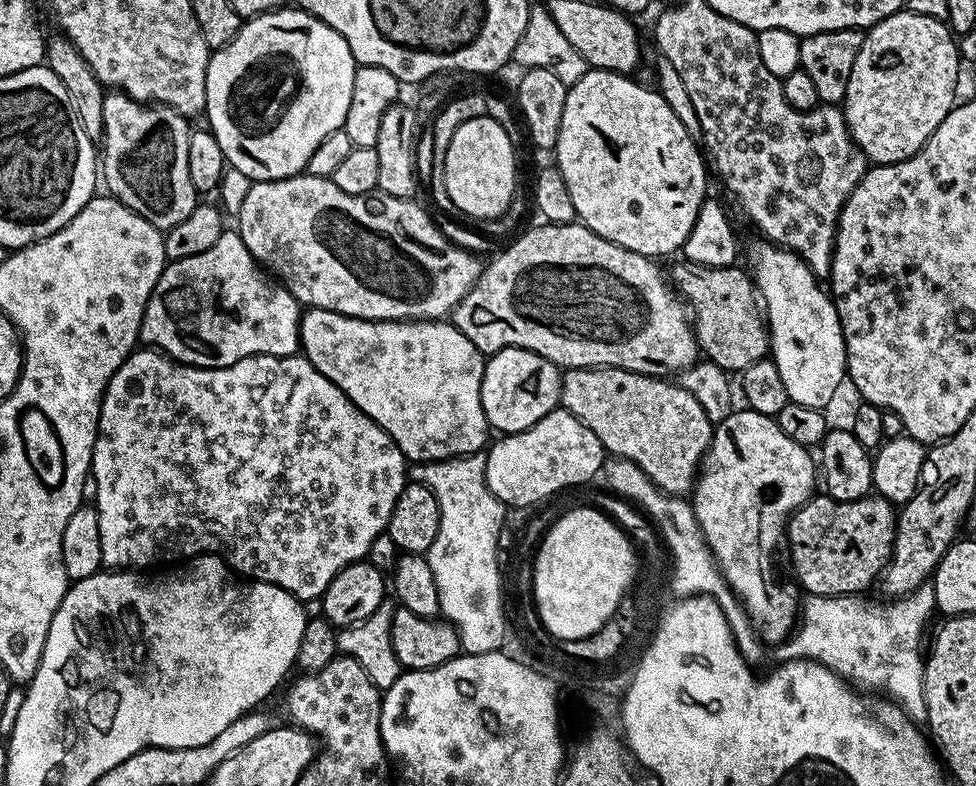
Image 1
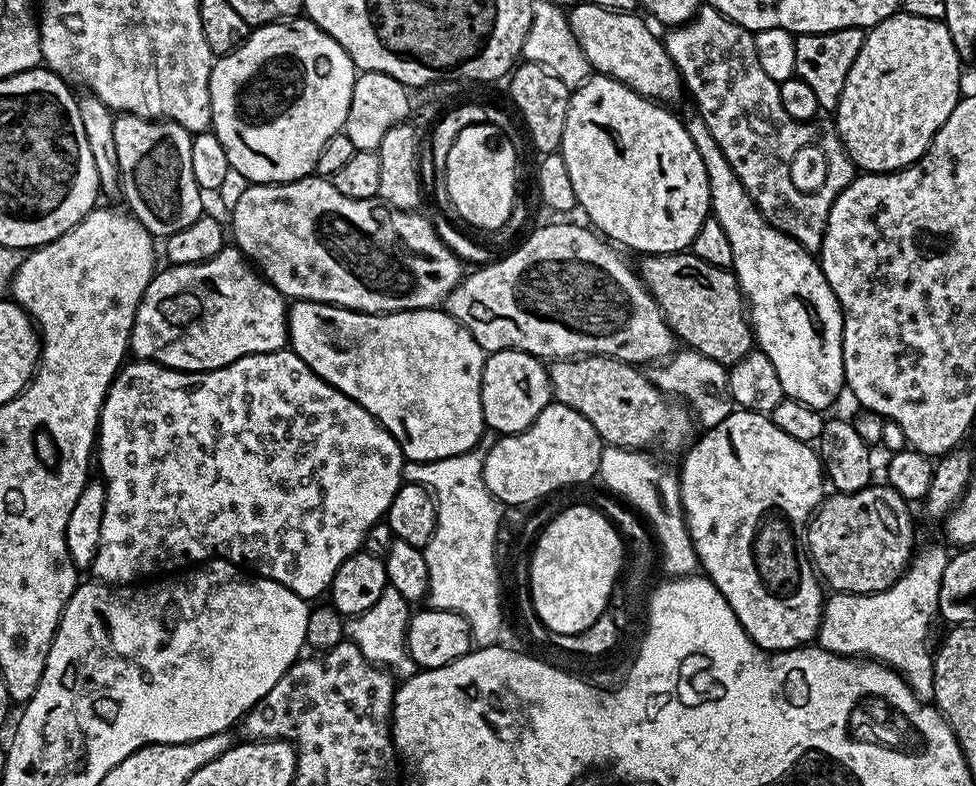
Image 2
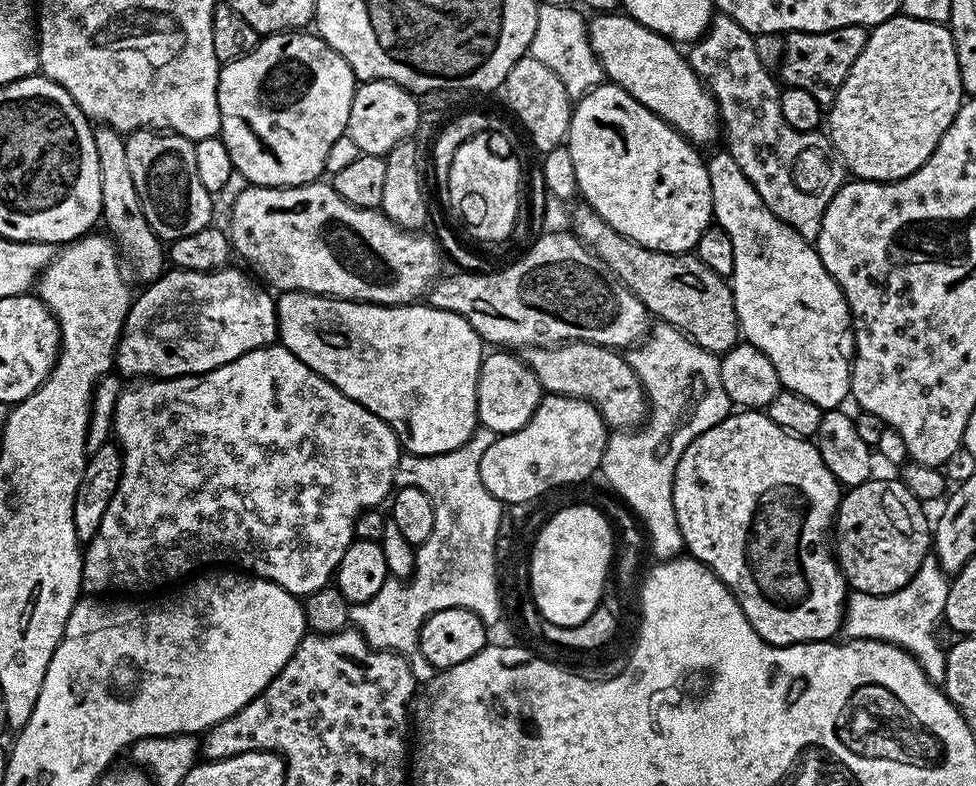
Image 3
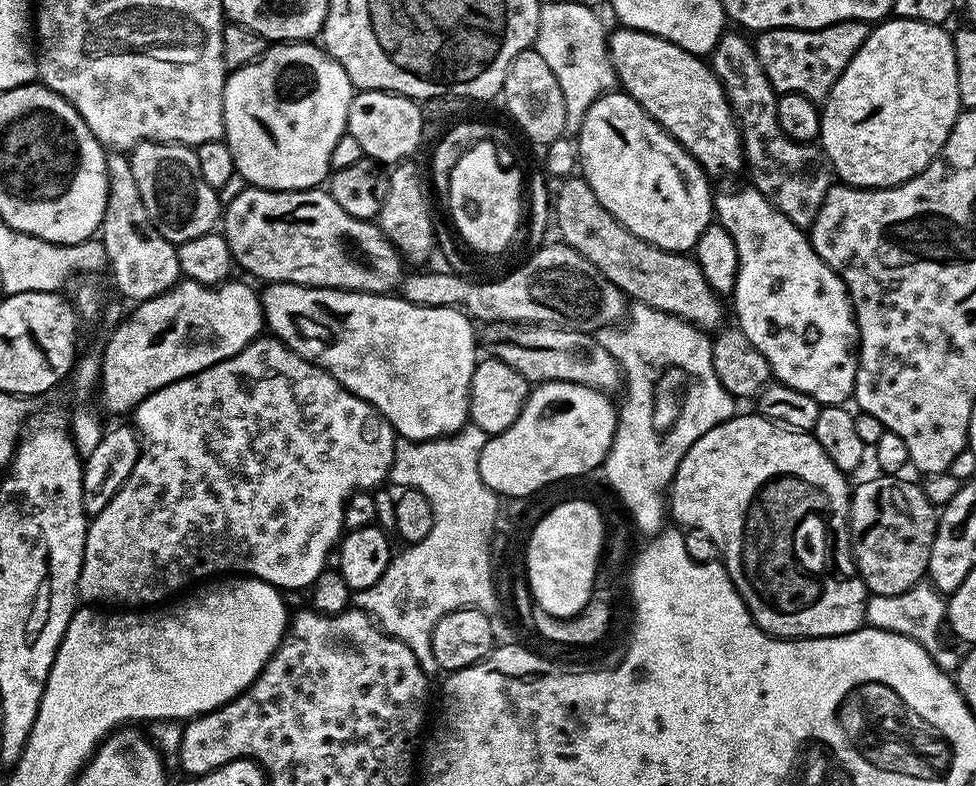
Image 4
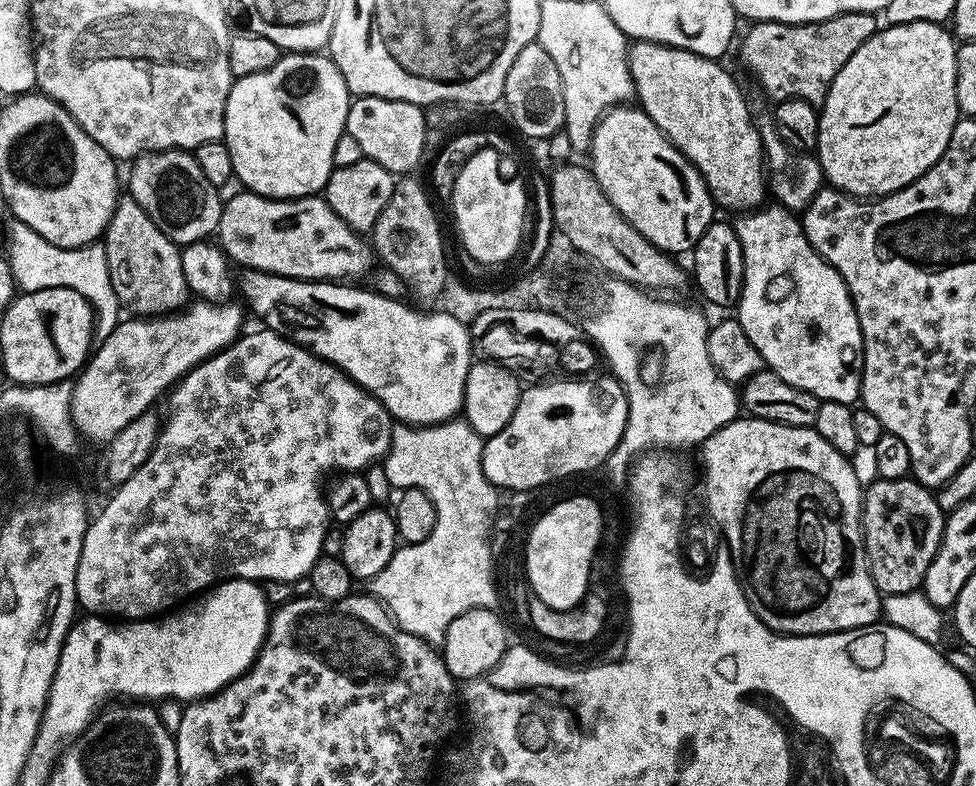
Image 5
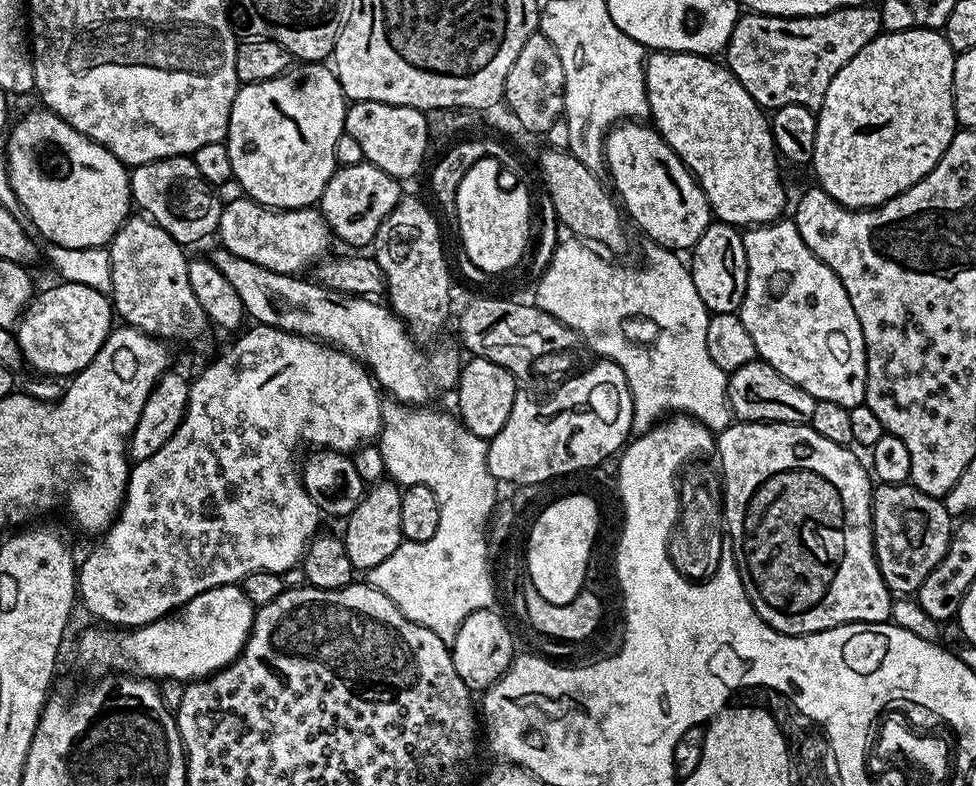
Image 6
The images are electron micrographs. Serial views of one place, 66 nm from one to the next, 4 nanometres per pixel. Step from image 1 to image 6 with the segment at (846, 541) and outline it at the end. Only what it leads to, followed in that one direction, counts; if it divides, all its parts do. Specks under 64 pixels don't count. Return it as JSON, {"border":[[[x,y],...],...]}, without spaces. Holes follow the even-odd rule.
{"border":[[[911,482],[877,483],[872,490],[870,527],[878,570],[888,591],[893,594],[916,594],[922,582],[926,582],[926,574],[942,562],[952,541],[954,518],[946,510],[943,499],[918,490]]]}

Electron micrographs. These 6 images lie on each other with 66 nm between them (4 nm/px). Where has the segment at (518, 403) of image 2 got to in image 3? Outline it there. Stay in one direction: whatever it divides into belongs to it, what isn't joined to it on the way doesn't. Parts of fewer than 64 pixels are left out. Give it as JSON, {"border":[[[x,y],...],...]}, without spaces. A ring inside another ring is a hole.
{"border":[[[492,350],[480,361],[480,377],[476,387],[476,415],[479,423],[497,434],[517,432],[530,422],[534,410],[542,399],[538,378],[528,369],[519,355],[511,356],[508,350]]]}

